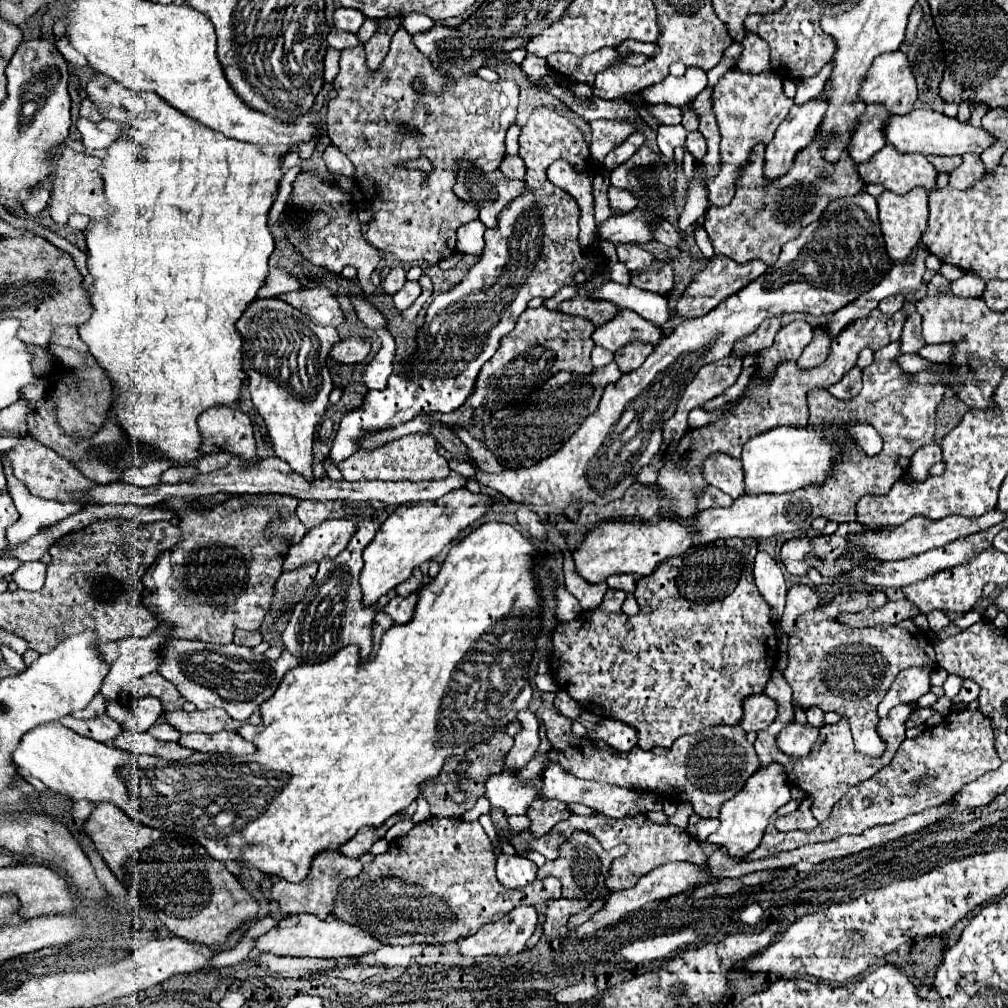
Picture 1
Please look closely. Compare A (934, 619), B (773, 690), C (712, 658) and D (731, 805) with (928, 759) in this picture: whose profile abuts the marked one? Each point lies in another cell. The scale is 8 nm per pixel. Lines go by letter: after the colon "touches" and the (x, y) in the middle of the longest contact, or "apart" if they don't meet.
A: apart
B: touches (863, 780)
C: apart
D: touches (761, 840)

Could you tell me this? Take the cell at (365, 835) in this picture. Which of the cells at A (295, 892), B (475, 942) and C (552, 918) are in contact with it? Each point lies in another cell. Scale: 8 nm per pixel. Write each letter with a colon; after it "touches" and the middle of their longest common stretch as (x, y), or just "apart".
A: touches (346, 856)
B: apart
C: apart

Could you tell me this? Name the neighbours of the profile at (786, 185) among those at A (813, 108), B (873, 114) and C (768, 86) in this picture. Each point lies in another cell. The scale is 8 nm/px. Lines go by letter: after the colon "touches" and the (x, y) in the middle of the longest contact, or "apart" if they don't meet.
A: touches (788, 168)
B: touches (850, 158)
C: touches (737, 181)

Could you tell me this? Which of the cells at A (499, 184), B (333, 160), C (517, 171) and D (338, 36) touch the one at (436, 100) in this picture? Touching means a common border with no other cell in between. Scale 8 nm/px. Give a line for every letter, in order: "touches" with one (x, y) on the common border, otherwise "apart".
A: touches (456, 178)
B: touches (347, 158)
C: touches (501, 160)
D: touches (351, 46)

